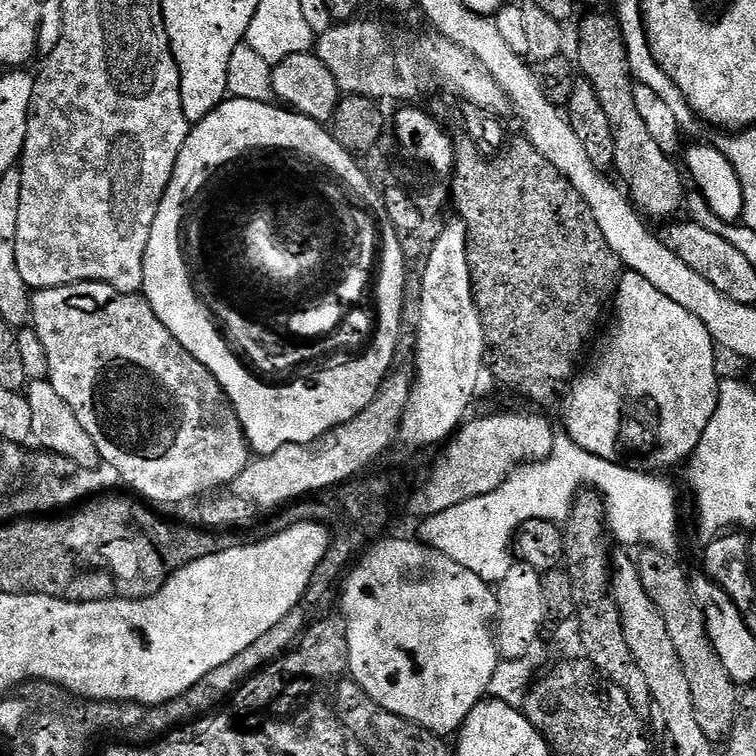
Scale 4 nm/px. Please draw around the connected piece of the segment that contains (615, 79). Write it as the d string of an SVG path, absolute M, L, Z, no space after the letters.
M596 12L581 22L576 56L579 75L594 86L594 94L598 94L598 102L602 102L602 111L610 122L610 131L614 133L614 172L624 179L622 184L628 199L645 217L667 221L672 218L667 216L681 211L686 193L685 177L678 164L676 169L672 161L675 159L654 142L646 122L638 115L638 106L634 106L634 81L626 58L626 42L615 15Z

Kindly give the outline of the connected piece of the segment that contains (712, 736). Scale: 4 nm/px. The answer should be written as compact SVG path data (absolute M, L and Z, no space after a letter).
M645 547L641 556L636 560L636 569L642 578L642 586L646 594L650 596L650 602L662 614L666 622L666 631L670 633L670 642L674 644L674 651L678 654L678 662L682 664L682 670L686 676L686 682L690 682L690 699L694 702L694 718L698 718L698 726L702 726L702 734L713 742L727 741L730 730L734 726L736 717L736 702L738 699L737 685L732 683L730 674L726 674L726 668L718 658L716 651L712 649L706 624L702 618L702 610L694 602L692 597L692 585L688 574L684 574L684 568L669 553L659 552L657 548Z

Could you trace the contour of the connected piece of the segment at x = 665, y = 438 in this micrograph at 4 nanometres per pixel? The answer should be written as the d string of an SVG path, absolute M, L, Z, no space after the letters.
M625 271L620 277L620 283L616 285L616 295L614 297L614 309L616 313L612 316L612 325L608 328L608 333L600 340L600 345L596 349L593 347L592 361L588 365L583 365L582 371L571 381L566 395L563 397L564 404L564 428L563 431L582 450L594 454L598 458L606 458L615 464L622 464L637 470L664 470L660 468L672 468L675 464L683 465L691 457L692 451L698 446L706 426L710 426L710 418L714 418L714 410L718 406L718 394L720 393L721 377L716 376L716 352L717 345L712 339L710 330L690 310L683 306L678 306L671 298L666 298L658 286L646 282L642 274Z

